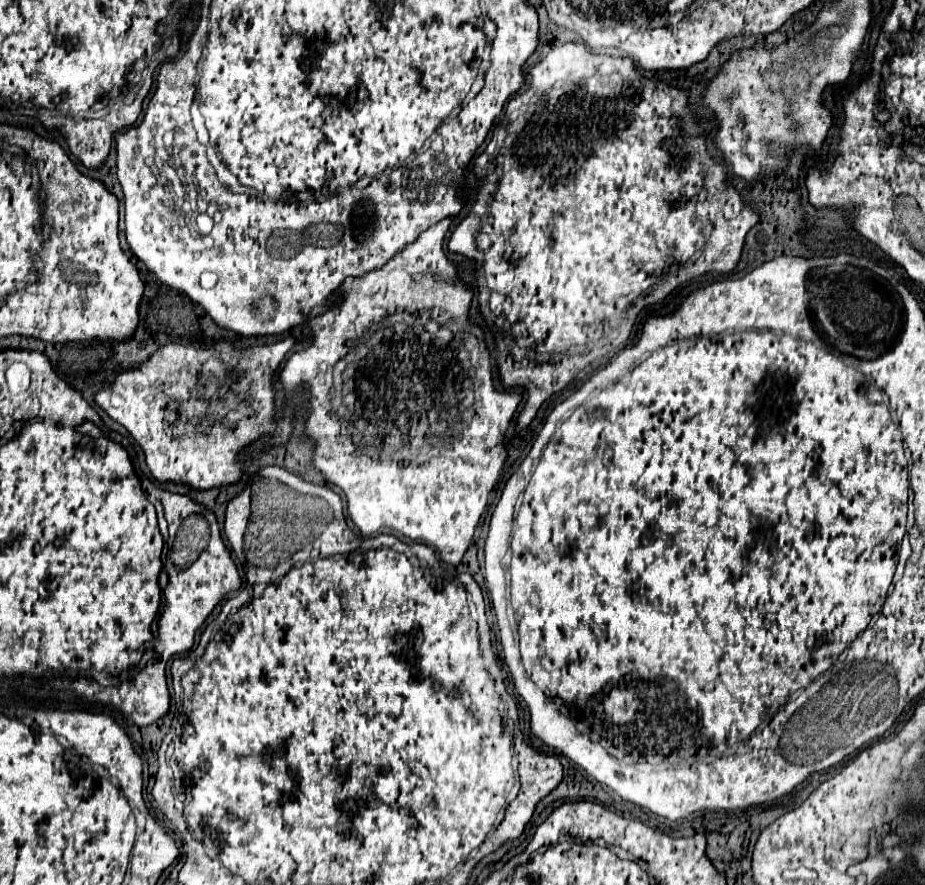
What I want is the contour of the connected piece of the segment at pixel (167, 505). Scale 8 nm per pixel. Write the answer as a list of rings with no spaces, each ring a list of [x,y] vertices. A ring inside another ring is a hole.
[[[148,485],[148,493],[150,493],[152,499],[160,499],[160,503],[164,507],[164,517],[168,521],[168,545],[171,545],[174,541],[182,519],[188,517],[190,511],[210,511],[202,503],[196,503],[194,499],[190,499],[188,495],[170,493],[170,491],[160,489],[156,485]]]

